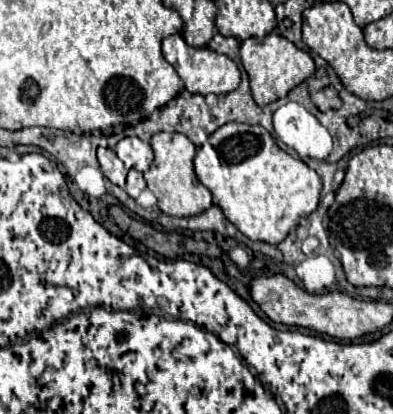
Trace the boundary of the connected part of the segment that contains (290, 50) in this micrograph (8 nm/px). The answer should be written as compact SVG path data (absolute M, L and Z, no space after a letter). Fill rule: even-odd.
M270 33L264 39L258 39L258 37L246 39L240 49L240 59L250 77L252 99L258 107L264 107L268 103L274 103L286 97L294 87L298 87L314 73L312 57L306 51L298 49L294 43L290 43L286 37L276 33Z

